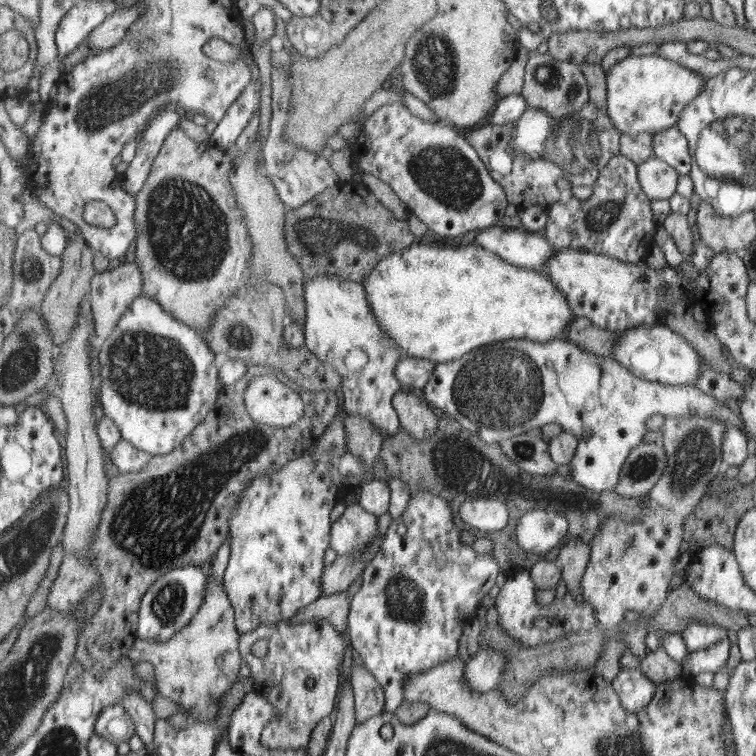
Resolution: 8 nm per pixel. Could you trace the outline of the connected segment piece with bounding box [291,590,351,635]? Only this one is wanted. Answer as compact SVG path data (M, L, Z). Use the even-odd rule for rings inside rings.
M348 591L335 592L327 597L320 597L312 605L305 606L300 609L291 622L304 622L310 620L326 620L333 623L333 626L346 635L348 631L348 615L351 609L351 598Z

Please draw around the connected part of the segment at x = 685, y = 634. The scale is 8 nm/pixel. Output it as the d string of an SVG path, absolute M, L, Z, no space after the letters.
M693 622L689 624L683 632L681 632L687 651L706 650L707 647L715 646L718 642L726 641L730 638L730 629L726 626L718 625L718 622Z

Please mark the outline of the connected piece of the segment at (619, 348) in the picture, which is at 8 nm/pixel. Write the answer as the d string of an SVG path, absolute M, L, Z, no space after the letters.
M630 327L623 331L613 346L613 358L622 366L627 367L641 379L666 383L667 385L694 385L701 376L703 367L698 360L698 353L690 344L689 339L667 328Z

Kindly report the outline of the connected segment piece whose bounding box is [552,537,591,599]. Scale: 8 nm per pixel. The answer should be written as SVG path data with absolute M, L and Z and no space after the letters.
M578 537L570 540L552 555L558 566L562 568L562 580L566 583L567 592L573 594L573 598L581 598L581 581L590 562L590 556L590 543Z

